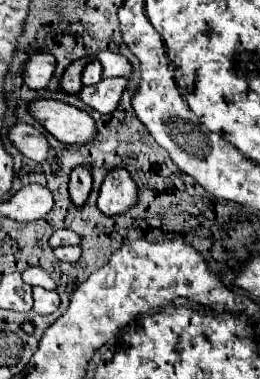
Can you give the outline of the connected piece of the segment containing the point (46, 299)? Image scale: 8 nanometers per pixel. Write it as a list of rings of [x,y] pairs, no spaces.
[[[34,288],[34,312],[36,314],[52,314],[60,304],[58,294],[52,290],[44,290],[44,288]]]

